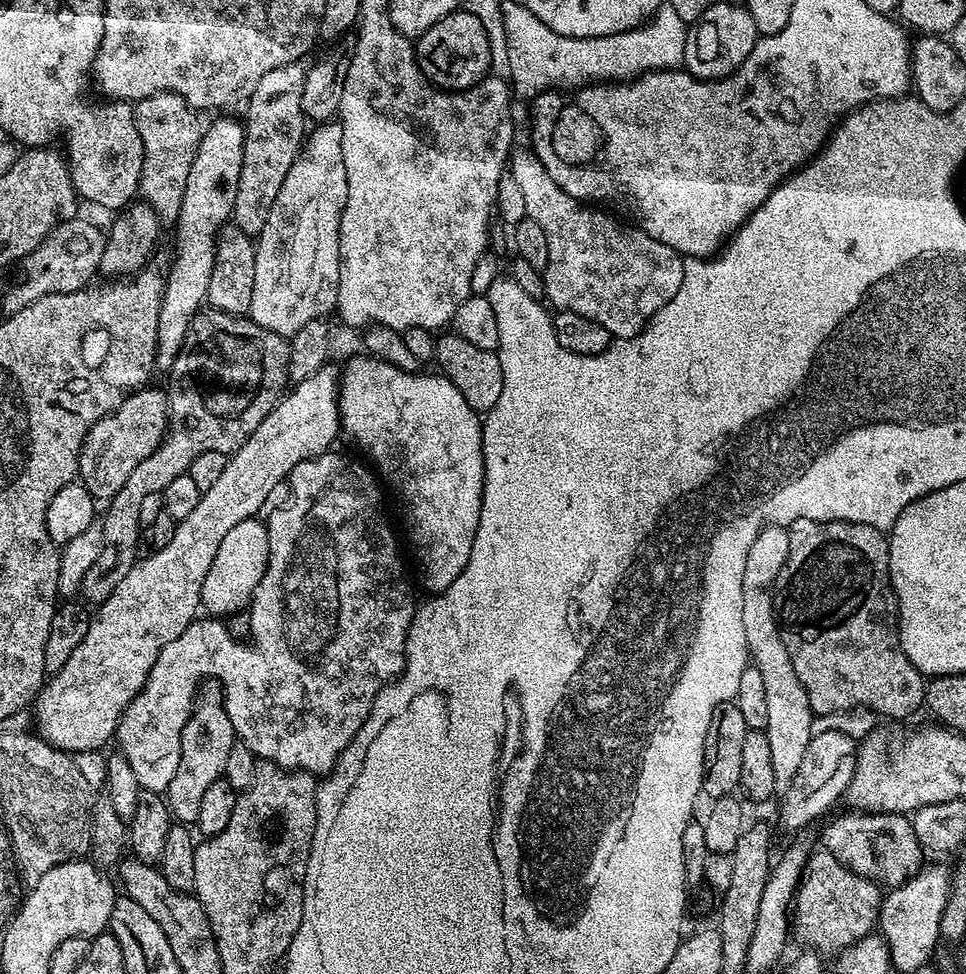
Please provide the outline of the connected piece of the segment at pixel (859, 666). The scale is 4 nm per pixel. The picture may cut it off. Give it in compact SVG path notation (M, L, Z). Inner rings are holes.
M796 520L787 525L790 554L786 554L786 562L776 579L776 587L772 594L772 605L776 607L776 623L780 625L780 637L794 666L794 674L798 674L798 682L806 690L806 698L810 698L813 713L818 716L849 712L851 708L869 708L877 717L889 716L892 720L904 720L915 714L919 708L925 707L924 689L926 678L917 670L900 645L900 614L896 603L896 592L892 589L890 578L890 562L888 561L888 538L881 529L865 524L847 524L841 520Z

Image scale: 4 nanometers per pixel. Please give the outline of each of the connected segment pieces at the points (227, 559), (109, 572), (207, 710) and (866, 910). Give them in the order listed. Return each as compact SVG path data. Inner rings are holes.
M253 518L246 522L238 522L226 538L222 538L222 546L218 546L218 554L214 554L214 562L210 562L210 570L206 570L206 582L202 582L200 602L205 612L212 618L227 618L235 612L243 612L251 605L252 596L256 593L262 574L268 569L268 526L263 519Z
M211 306L193 316L182 350L167 373L170 415L164 442L150 458L142 458L134 466L130 478L126 478L126 486L107 501L108 513L104 520L102 516L104 544L80 583L79 595L85 596L83 599L89 605L98 606L110 598L118 582L130 574L137 562L142 498L146 494L163 493L169 482L187 473L198 454L231 454L239 450L285 395L284 384L289 381L288 346L285 337L258 326L248 316L226 314Z
M209 678L200 685L190 718L180 732L178 770L174 770L174 778L170 778L166 793L173 821L185 826L195 825L206 789L223 777L226 758L230 758L230 750L237 742L236 731L224 709L224 691L220 681Z
M813 851L792 902L790 928L795 939L797 936L809 949L820 954L839 954L877 927L881 903L882 888L876 881L851 872L834 854Z

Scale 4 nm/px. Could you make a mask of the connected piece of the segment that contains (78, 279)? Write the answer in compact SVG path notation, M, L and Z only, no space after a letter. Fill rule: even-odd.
M77 218L64 220L50 230L50 234L28 256L15 265L16 285L4 296L4 312L11 314L50 294L79 292L93 283L92 275L100 272L100 255L106 239L105 229Z

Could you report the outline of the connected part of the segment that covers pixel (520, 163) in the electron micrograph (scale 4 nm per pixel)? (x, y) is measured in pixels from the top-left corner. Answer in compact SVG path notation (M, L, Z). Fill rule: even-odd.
M531 150L513 151L510 157L510 175L514 182L518 182L526 198L526 217L538 222L546 234L549 264L542 271L542 275L544 296L553 309L582 314L582 318L598 322L598 326L608 331L609 337L627 338L637 336L648 319L658 314L658 310L662 310L662 306L666 306L666 302L670 302L670 298L678 294L678 286L682 286L685 257L675 252L670 245L650 238L650 234L646 234L643 227L620 225L606 213L599 212L596 209L599 207L585 206L570 194L566 194L566 190L562 190L554 182L554 178L546 174L546 168Z

